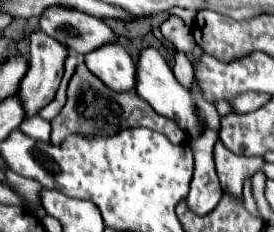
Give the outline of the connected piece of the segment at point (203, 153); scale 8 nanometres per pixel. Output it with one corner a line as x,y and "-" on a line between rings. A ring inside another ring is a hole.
207,129
201,138
191,141
189,145
193,151
194,170
187,204
195,214
201,216
211,212
223,196
213,160
213,147
217,140
218,131

